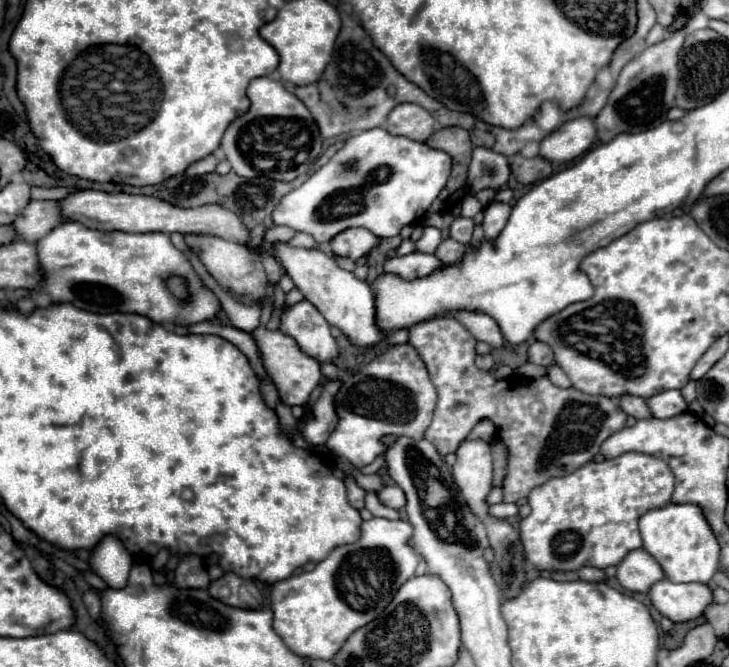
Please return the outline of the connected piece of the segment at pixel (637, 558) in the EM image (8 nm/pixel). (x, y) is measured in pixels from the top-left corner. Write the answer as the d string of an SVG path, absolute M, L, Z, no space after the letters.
M640 548L618 564L616 578L630 592L648 592L656 582L664 580L666 574L662 566L646 550Z

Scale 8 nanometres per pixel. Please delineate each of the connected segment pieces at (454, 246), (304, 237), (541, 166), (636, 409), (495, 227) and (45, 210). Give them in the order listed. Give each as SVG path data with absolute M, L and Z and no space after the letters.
M446 238L446 240L438 246L436 256L438 256L442 262L450 264L450 266L460 266L462 260L464 260L464 256L466 256L466 252L468 252L468 246L466 246L466 244L456 242L456 240L452 240L452 238Z
M294 234L294 238L290 238L286 244L294 246L294 248L314 248L316 246L314 238L308 234Z
M540 156L536 158L518 158L512 172L520 184L536 184L552 174L552 164Z
M626 394L624 398L620 398L620 408L628 414L628 416L634 416L636 420L646 420L646 418L652 418L652 412L646 404L644 398L636 398L636 396L630 396Z
M492 202L484 208L484 222L482 222L482 228L484 228L484 238L488 242L494 242L498 238L498 234L502 232L502 228L506 226L508 222L508 216L510 216L510 206L508 204L498 204L498 202Z
M28 202L28 206L16 216L16 220L10 224L14 234L24 240L24 242L38 242L40 238L44 238L44 234L48 234L52 228L56 228L62 222L62 216L56 208L56 202Z

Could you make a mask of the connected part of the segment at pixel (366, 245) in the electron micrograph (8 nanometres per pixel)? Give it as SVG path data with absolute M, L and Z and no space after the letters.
M352 228L352 230L344 230L344 234L338 234L330 242L330 248L336 256L346 256L356 262L358 258L368 256L372 250L378 250L380 242L382 240L372 232L364 228Z

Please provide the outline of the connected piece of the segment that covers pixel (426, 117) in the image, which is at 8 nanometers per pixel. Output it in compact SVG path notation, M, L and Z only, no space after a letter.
M400 104L388 116L388 132L426 142L436 132L436 120L418 104Z

